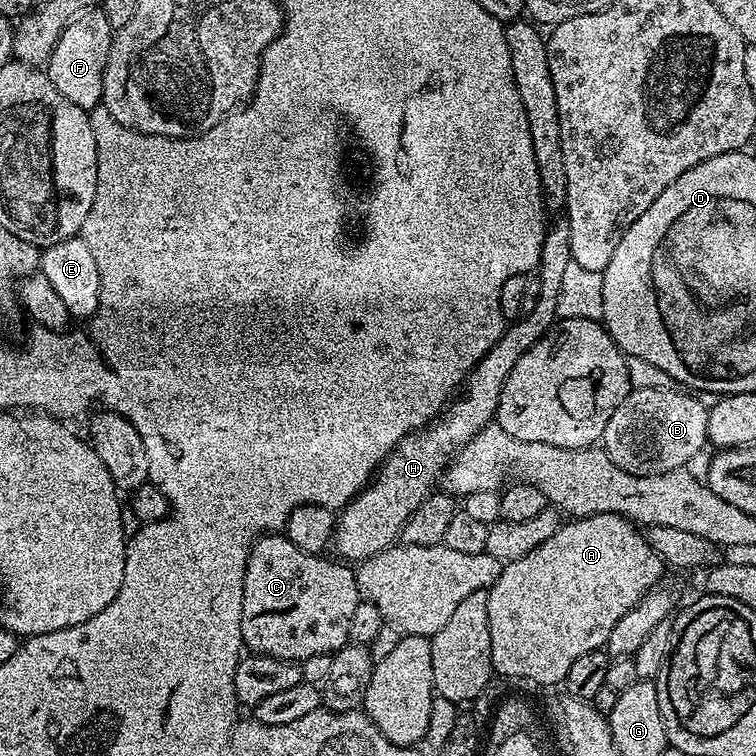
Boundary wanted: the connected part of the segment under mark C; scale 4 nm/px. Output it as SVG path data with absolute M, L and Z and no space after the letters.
M265 534L253 542L242 590L243 647L262 656L293 662L303 662L314 654L339 653L349 643L350 618L354 618L354 606L362 602L362 597L355 571L347 563L332 560L311 556L284 534Z

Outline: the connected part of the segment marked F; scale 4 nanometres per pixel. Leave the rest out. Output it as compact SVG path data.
M89 10L80 13L62 30L54 46L52 56L46 62L46 73L58 94L74 106L91 110L104 99L104 71L110 54L114 30L106 22L103 10Z

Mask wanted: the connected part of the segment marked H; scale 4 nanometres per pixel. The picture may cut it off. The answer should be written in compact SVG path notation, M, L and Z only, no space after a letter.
M567 219L557 220L560 221L553 226L551 223L544 234L538 268L541 280L532 313L528 312L523 318L516 320L500 337L500 341L489 350L488 355L483 356L472 367L466 377L466 386L461 387L455 399L443 409L442 418L433 418L423 428L411 432L409 436L403 436L373 475L368 487L362 489L351 502L339 509L330 540L336 543L335 555L341 561L363 562L393 547L401 530L404 529L408 516L414 514L418 506L422 506L427 496L432 495L439 485L436 483L439 480L441 483L456 453L461 452L483 428L495 421L496 411L500 405L500 392L504 389L504 383L514 362L518 362L520 355L538 337L544 335L557 319L562 273L572 258L569 224Z

